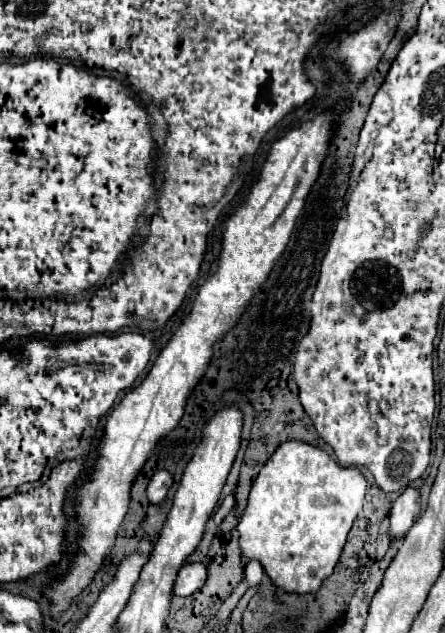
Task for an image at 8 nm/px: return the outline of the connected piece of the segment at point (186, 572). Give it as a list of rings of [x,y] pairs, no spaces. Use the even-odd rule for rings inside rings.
[[[197,562],[197,564],[183,564],[173,586],[173,596],[191,596],[197,592],[207,578],[207,568]]]

